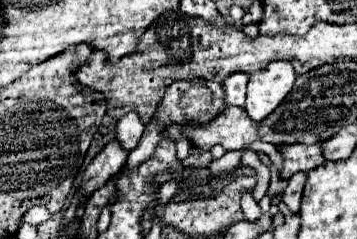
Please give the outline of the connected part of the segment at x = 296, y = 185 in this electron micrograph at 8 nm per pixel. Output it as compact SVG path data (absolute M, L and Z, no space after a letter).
M295 173L291 179L289 179L289 185L285 187L281 199L283 203L293 211L293 213L299 213L299 203L301 203L301 193L303 193L303 185L307 181L307 175L305 173Z

